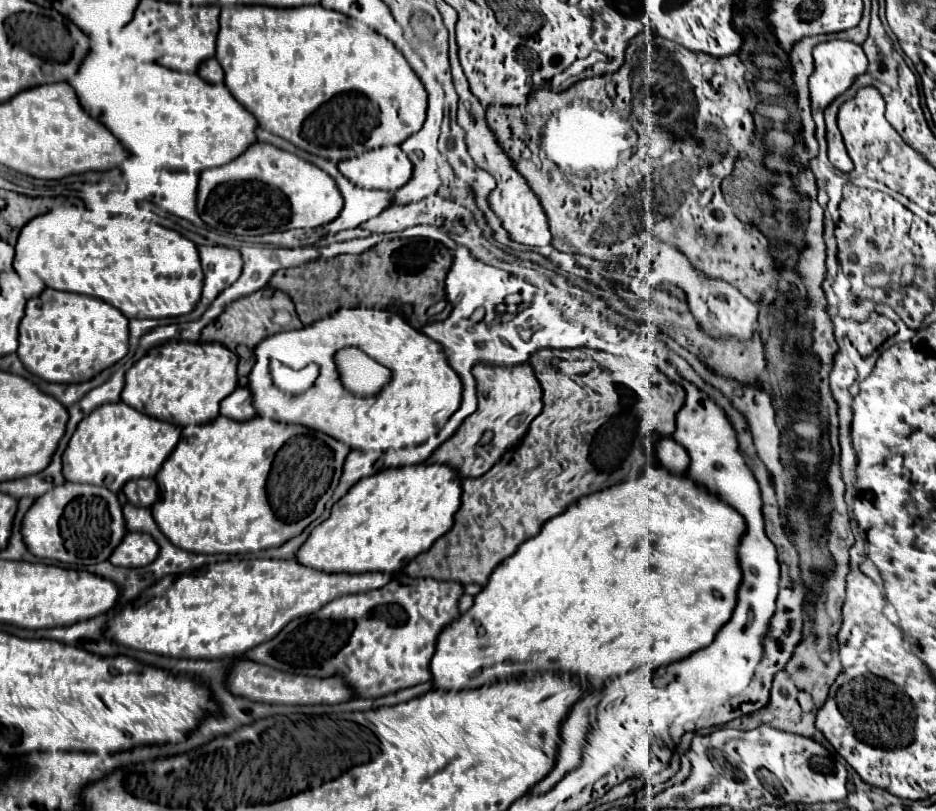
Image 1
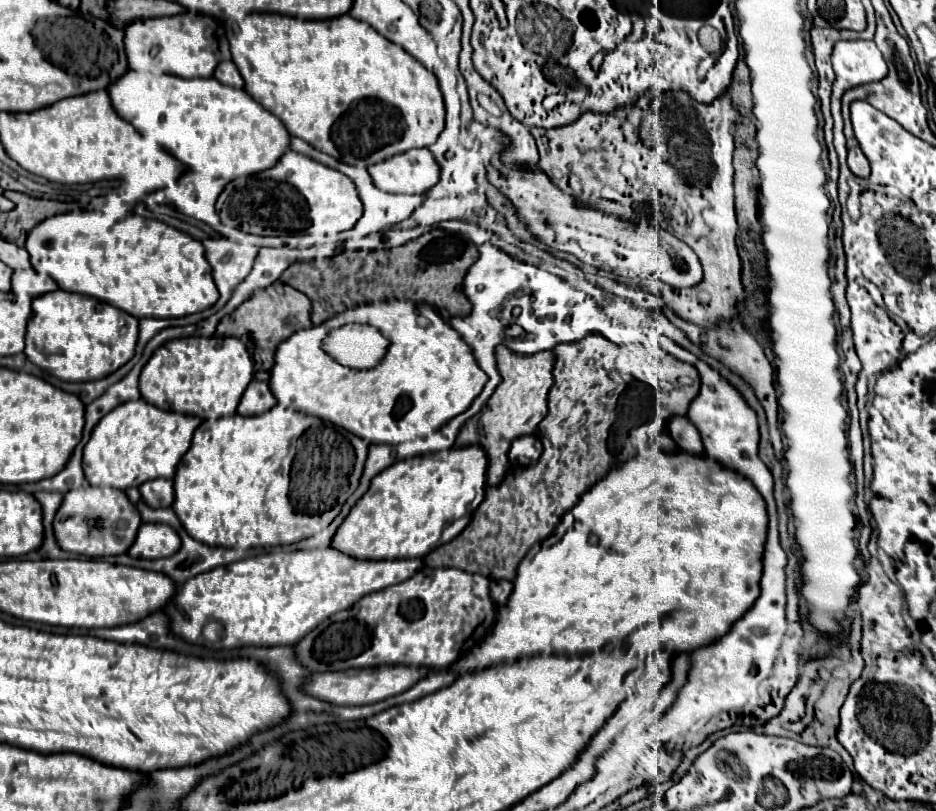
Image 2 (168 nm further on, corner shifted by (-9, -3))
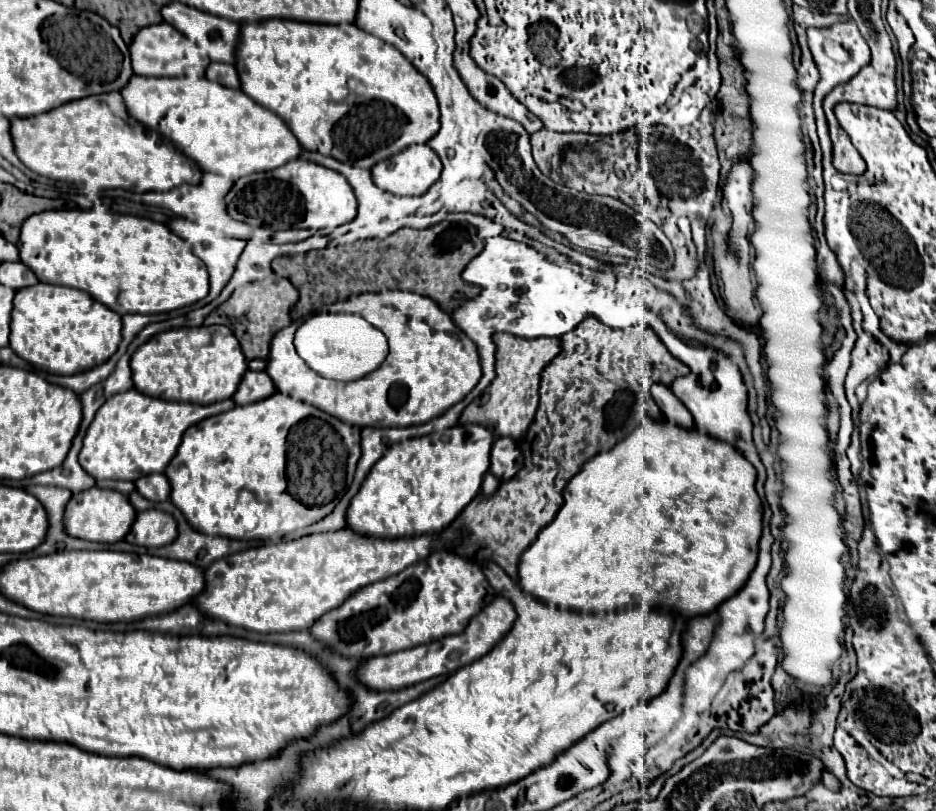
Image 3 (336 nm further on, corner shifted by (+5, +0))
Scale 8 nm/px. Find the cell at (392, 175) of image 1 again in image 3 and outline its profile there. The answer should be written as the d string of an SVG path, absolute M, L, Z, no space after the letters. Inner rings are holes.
M410 145L404 151L396 153L392 161L384 159L384 161L376 163L370 171L372 171L374 183L378 187L382 187L384 191L390 191L394 195L422 195L440 177L442 163L428 145Z

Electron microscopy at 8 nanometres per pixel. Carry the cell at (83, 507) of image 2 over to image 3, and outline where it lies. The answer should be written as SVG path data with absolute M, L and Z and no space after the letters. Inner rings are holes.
M92 487L80 493L72 493L64 509L64 533L76 539L94 541L94 543L116 543L126 537L134 517L136 517L136 511L128 503L126 495L112 489Z

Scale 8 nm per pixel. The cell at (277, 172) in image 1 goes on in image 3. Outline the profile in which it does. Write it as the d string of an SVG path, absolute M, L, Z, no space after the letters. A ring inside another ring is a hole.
M292 159L278 169L240 177L226 193L224 201L232 219L274 231L334 229L352 221L356 215L356 197L344 175L304 159Z

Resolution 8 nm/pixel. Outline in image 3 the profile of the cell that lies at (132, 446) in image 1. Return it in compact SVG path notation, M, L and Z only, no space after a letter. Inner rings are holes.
M136 389L112 395L98 409L94 421L90 423L90 427L86 431L84 445L82 445L82 469L90 477L94 477L96 481L102 481L102 479L134 481L134 479L140 479L142 475L150 475L150 473L158 473L158 471L164 473L168 461L174 457L174 453L176 453L178 445L180 445L182 433L190 425L210 417L210 415L218 415L222 411L230 411L232 407L234 407L232 399L226 399L222 403L214 403L210 407L190 407L190 403L166 403L166 401L160 401L160 399L150 399L150 397L142 395Z

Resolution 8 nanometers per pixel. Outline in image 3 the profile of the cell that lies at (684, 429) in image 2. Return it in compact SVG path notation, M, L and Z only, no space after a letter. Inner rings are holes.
M654 385L652 387L652 397L656 401L656 405L660 407L660 411L664 413L668 423L674 423L682 429L692 429L694 421L690 411L682 405L682 401L670 391L670 387L666 385Z

